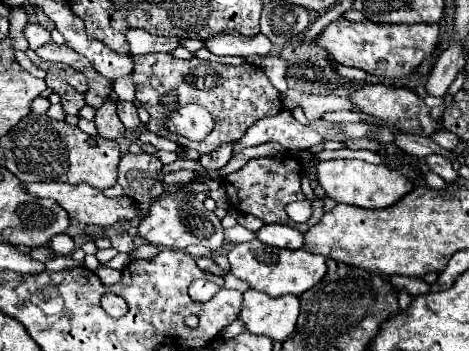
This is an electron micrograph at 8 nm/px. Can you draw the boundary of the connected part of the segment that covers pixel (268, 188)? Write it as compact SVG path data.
M280 152L276 156L266 156L266 158L252 158L248 160L238 172L232 172L228 176L224 176L224 188L230 200L230 206L244 212L244 214L252 214L258 216L264 224L286 224L292 226L296 230L300 230L302 234L312 228L324 214L324 202L316 200L314 202L314 210L312 210L312 218L304 224L296 224L288 218L284 206L294 202L294 200L306 200L306 196L302 194L300 188L300 180L302 180L302 162L292 154L292 152Z

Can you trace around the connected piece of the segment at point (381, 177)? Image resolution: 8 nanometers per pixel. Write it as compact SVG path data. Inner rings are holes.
M328 160L318 164L318 180L322 188L326 190L326 196L334 198L336 202L360 206L366 210L380 210L388 208L390 204L396 204L398 200L408 194L414 184L410 180L404 180L400 172L392 172L388 166L374 166L362 160Z

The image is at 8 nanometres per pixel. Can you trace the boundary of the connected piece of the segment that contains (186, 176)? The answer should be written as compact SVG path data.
M181 170L181 171L171 172L171 173L165 174L163 176L163 181L167 185L188 184L191 182L193 177L194 177L194 175L193 175L192 171Z

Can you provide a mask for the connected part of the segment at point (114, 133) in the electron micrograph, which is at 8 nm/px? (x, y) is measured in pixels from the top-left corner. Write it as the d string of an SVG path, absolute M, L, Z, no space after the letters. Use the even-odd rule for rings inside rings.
M106 100L104 106L100 106L96 110L94 122L96 122L98 134L102 138L106 138L106 140L120 140L124 136L124 132L126 132L124 124L120 122L120 118L116 114L116 104L110 102L110 100Z

